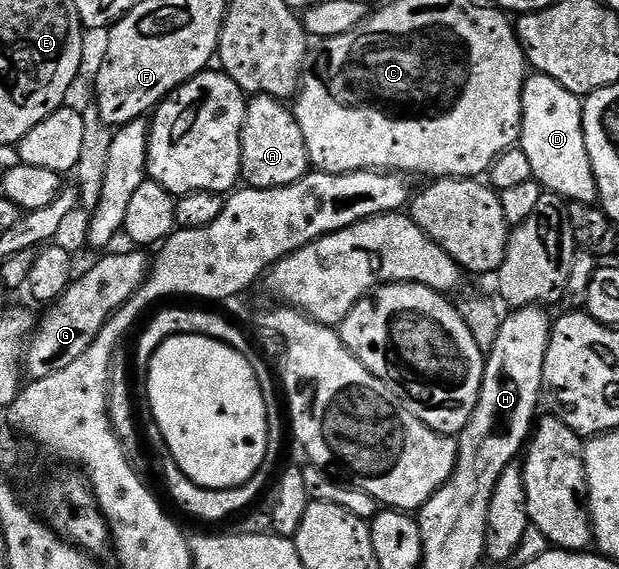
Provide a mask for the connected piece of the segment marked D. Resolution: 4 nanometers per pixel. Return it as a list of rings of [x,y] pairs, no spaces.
[[[531,74],[523,83],[521,147],[525,158],[529,158],[532,177],[538,180],[546,191],[562,196],[571,204],[595,204],[598,201],[599,191],[593,174],[593,166],[589,162],[589,150],[585,146],[583,133],[583,100],[574,96],[569,90],[565,90],[561,82],[553,82],[553,78],[548,76]]]

